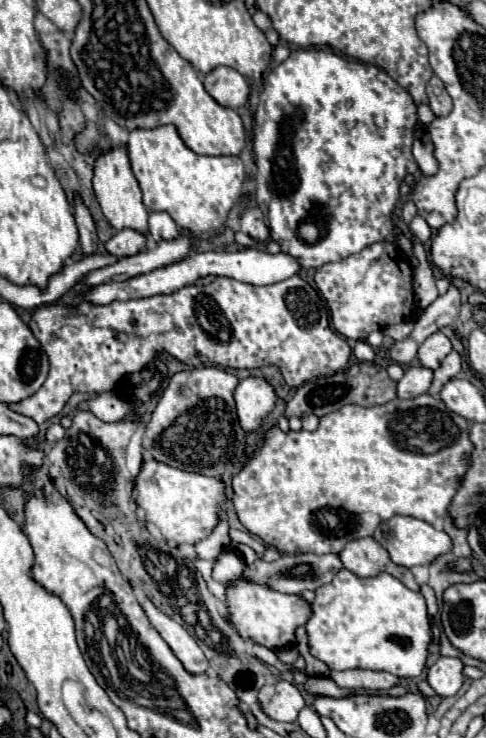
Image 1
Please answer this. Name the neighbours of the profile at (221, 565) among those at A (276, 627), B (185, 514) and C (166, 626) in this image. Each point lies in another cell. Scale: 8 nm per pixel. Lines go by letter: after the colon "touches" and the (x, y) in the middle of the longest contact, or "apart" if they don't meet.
A: touches (234, 583)
B: apart
C: apart

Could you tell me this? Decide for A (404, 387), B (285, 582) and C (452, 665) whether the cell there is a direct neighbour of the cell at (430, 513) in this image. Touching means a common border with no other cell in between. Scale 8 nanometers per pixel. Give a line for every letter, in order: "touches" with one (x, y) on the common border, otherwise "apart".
A: touches (413, 397)
B: touches (311, 552)
C: apart

